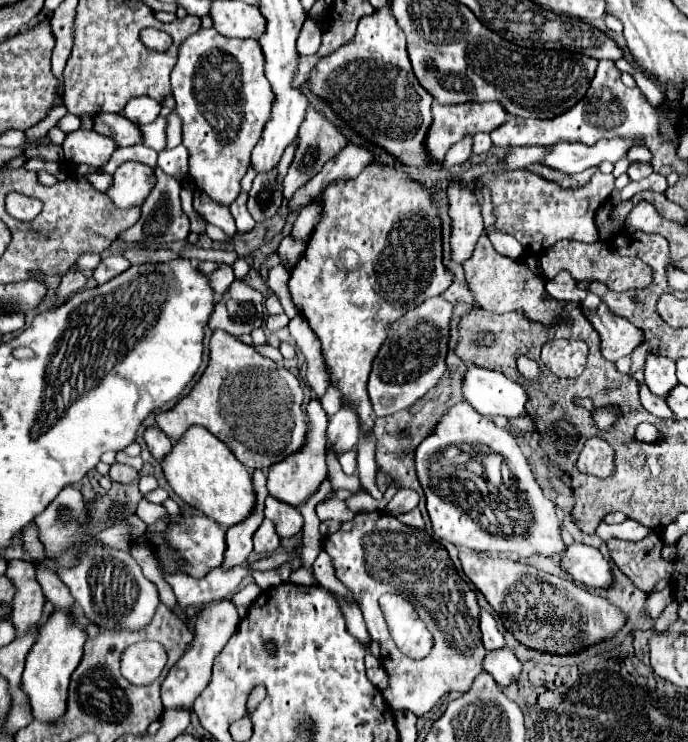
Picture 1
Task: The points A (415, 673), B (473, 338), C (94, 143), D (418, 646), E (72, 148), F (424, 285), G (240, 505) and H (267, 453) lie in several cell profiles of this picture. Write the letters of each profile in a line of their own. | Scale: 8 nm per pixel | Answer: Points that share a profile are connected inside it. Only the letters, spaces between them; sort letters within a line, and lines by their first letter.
A
B
C E
D
F
G
H

